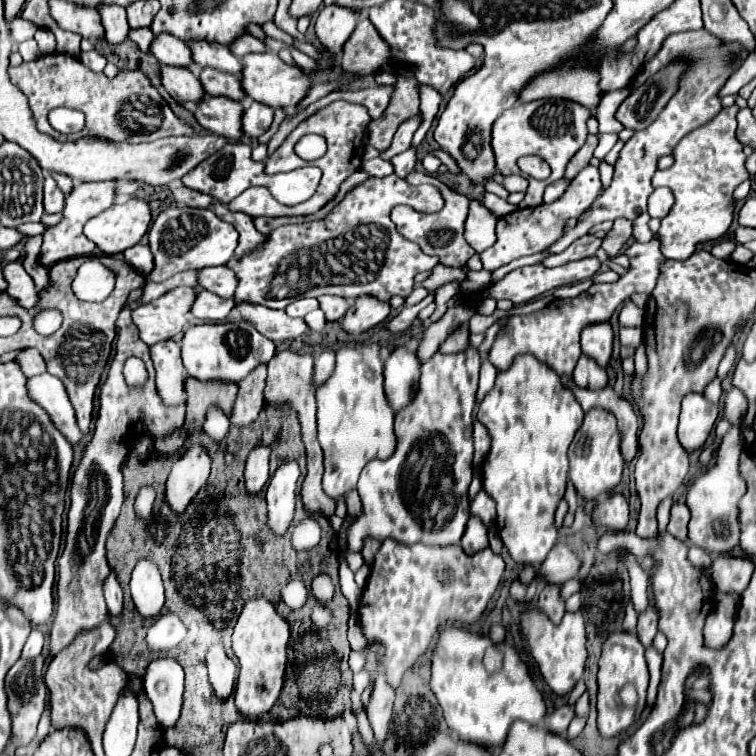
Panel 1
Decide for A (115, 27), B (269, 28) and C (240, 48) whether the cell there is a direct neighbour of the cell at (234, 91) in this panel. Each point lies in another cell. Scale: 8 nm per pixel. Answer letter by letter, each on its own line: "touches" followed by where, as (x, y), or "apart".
A: apart
B: apart
C: apart

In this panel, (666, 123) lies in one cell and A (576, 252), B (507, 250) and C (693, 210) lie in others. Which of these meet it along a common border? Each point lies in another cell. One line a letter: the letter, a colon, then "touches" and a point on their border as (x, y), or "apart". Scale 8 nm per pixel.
A: touches (569, 245)
B: touches (593, 203)
C: touches (693, 130)

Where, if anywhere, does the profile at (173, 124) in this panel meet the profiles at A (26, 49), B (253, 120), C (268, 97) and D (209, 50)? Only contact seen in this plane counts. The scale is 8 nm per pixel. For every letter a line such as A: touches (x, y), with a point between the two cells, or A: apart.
A: touches (33, 59)
B: apart
C: apart
D: apart

